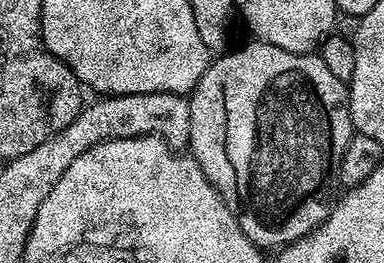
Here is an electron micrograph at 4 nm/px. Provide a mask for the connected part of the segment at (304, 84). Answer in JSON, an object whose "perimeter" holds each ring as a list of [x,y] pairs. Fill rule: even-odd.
{"perimeter":[[[257,39],[251,40],[251,42],[251,45],[246,45],[243,49],[231,48],[221,55],[215,56],[211,60],[210,66],[204,71],[200,83],[196,83],[196,87],[189,94],[190,144],[188,149],[204,171],[206,178],[214,184],[214,190],[221,197],[226,198],[227,205],[233,208],[244,235],[248,235],[248,239],[252,239],[259,247],[267,247],[266,245],[281,247],[291,245],[293,241],[298,241],[301,237],[307,237],[313,229],[318,229],[328,219],[332,208],[330,196],[333,195],[334,189],[336,190],[336,178],[340,171],[340,163],[344,159],[344,151],[348,151],[348,143],[354,138],[356,130],[350,118],[350,106],[347,104],[347,82],[336,79],[336,75],[332,75],[332,71],[328,71],[328,67],[324,67],[321,56],[314,53],[284,51],[280,47]]]}

